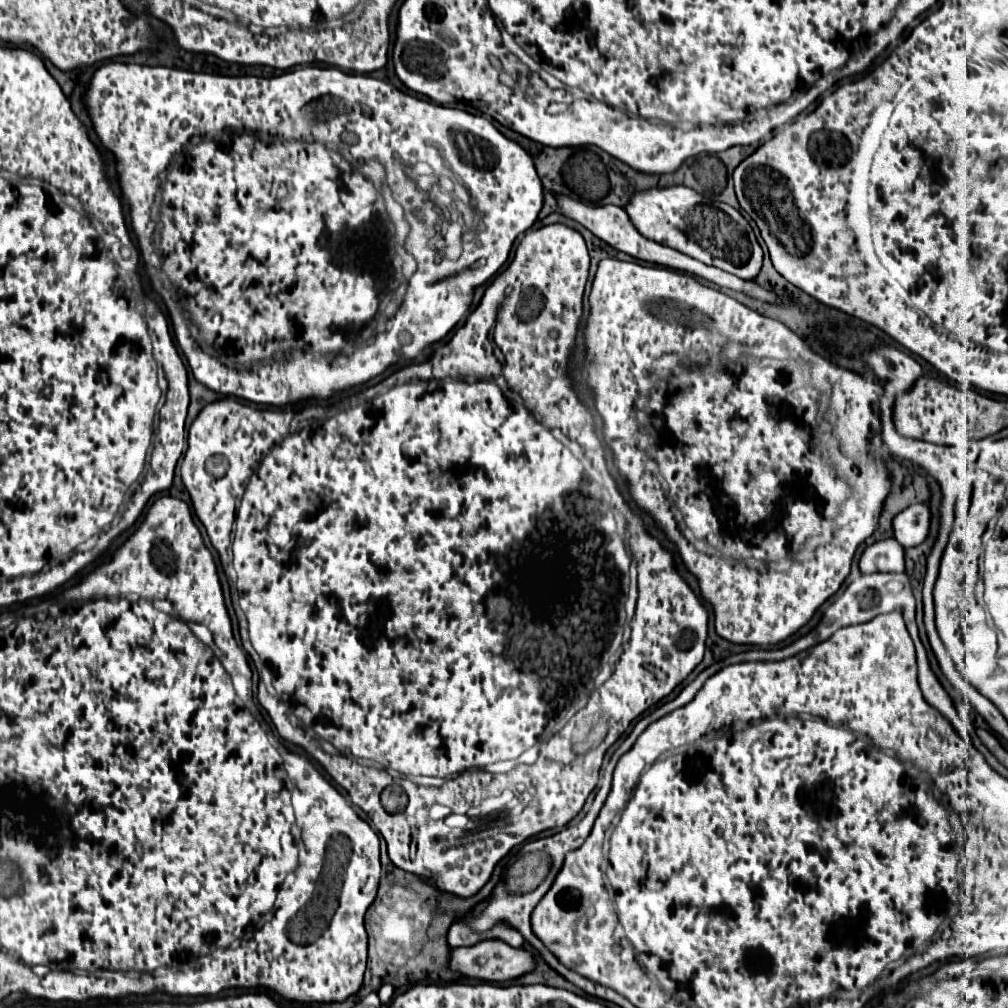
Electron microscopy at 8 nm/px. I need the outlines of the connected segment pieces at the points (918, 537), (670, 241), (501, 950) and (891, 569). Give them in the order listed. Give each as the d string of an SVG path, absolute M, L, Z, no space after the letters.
M919 503L919 505L911 505L907 509L903 509L895 519L893 519L893 533L895 539L903 545L903 547L915 547L919 543L925 541L927 533L929 533L929 507Z
M685 185L637 191L625 205L629 219L641 235L661 245L669 245L705 265L719 267L741 279L753 279L763 263L763 251L753 237L751 225L733 207L713 207L705 195Z
M487 939L487 941L479 941L473 947L451 949L451 957L449 957L449 969L453 973L459 973L459 975L471 977L471 979L491 981L491 983L501 983L501 981L515 979L515 977L531 971L533 965L535 963L533 963L531 953L527 953L525 949L515 949L507 943L503 943L501 939Z
M883 539L869 545L859 561L861 573L903 573L903 547L895 539Z

